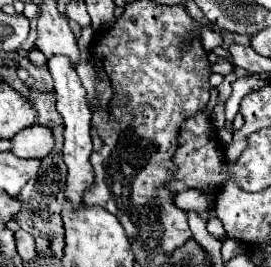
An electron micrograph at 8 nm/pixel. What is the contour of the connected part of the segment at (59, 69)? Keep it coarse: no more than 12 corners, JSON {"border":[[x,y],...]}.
{"border":[[69,59],[47,61],[65,123],[65,199],[93,183],[91,111]]}

